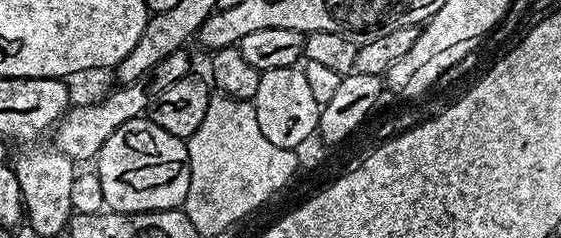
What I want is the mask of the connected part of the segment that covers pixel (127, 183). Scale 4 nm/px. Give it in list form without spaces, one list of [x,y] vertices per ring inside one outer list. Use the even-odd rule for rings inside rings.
[[[149,117],[127,121],[103,145],[95,160],[104,205],[110,212],[151,212],[180,208],[189,192],[189,149],[184,138],[173,136]]]

